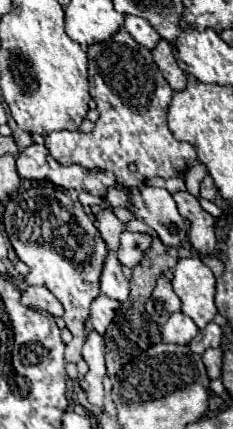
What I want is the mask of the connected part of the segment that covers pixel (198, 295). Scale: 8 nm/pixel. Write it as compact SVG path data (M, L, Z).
M184 258L174 268L172 288L182 300L182 312L202 330L216 316L216 278L200 258Z

